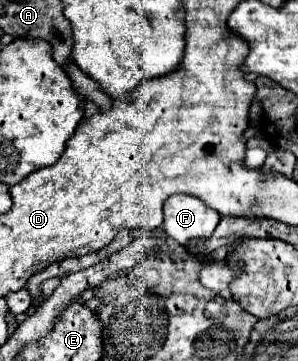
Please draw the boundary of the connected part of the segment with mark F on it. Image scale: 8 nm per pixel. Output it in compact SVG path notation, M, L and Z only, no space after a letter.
M175 195L169 197L163 205L163 229L177 243L187 247L189 241L199 241L211 237L215 227L219 225L221 215L203 205L197 197Z

